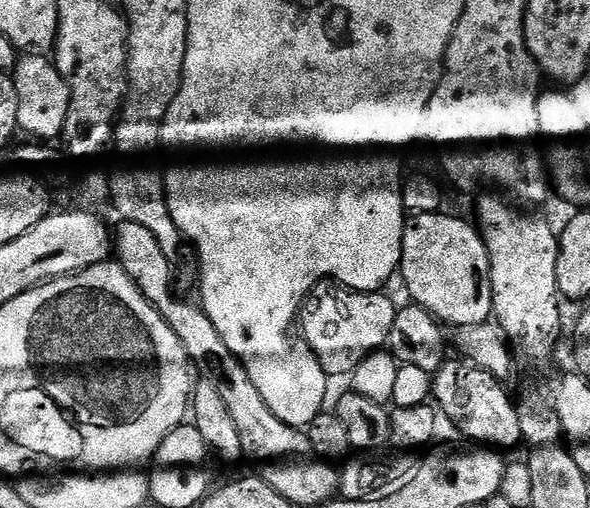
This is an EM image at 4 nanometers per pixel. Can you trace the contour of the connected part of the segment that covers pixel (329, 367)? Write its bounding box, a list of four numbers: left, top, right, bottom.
[299,284,398,376]

